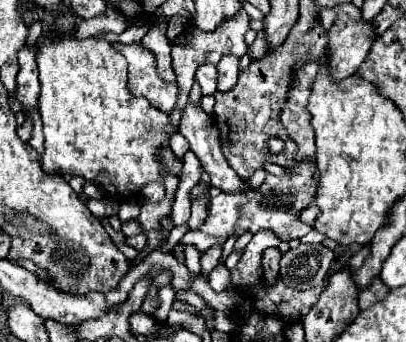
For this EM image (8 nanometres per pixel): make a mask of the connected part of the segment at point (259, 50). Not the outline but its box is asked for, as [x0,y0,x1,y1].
[248,30,268,60]

